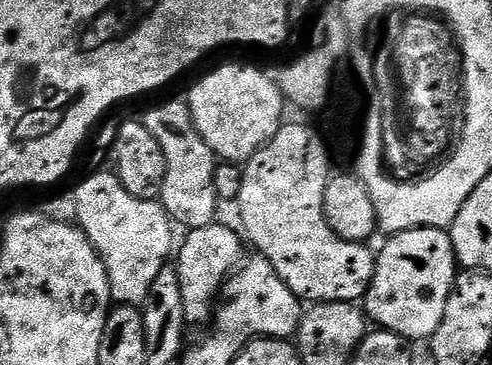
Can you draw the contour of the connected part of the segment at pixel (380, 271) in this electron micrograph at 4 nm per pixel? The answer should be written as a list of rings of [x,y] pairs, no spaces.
[[[414,228],[408,232],[399,232],[386,242],[388,244],[377,252],[373,282],[365,297],[366,315],[374,323],[376,320],[380,329],[395,332],[409,342],[430,341],[431,335],[445,318],[445,302],[449,302],[449,294],[457,275],[457,261],[450,231],[442,228]]]

